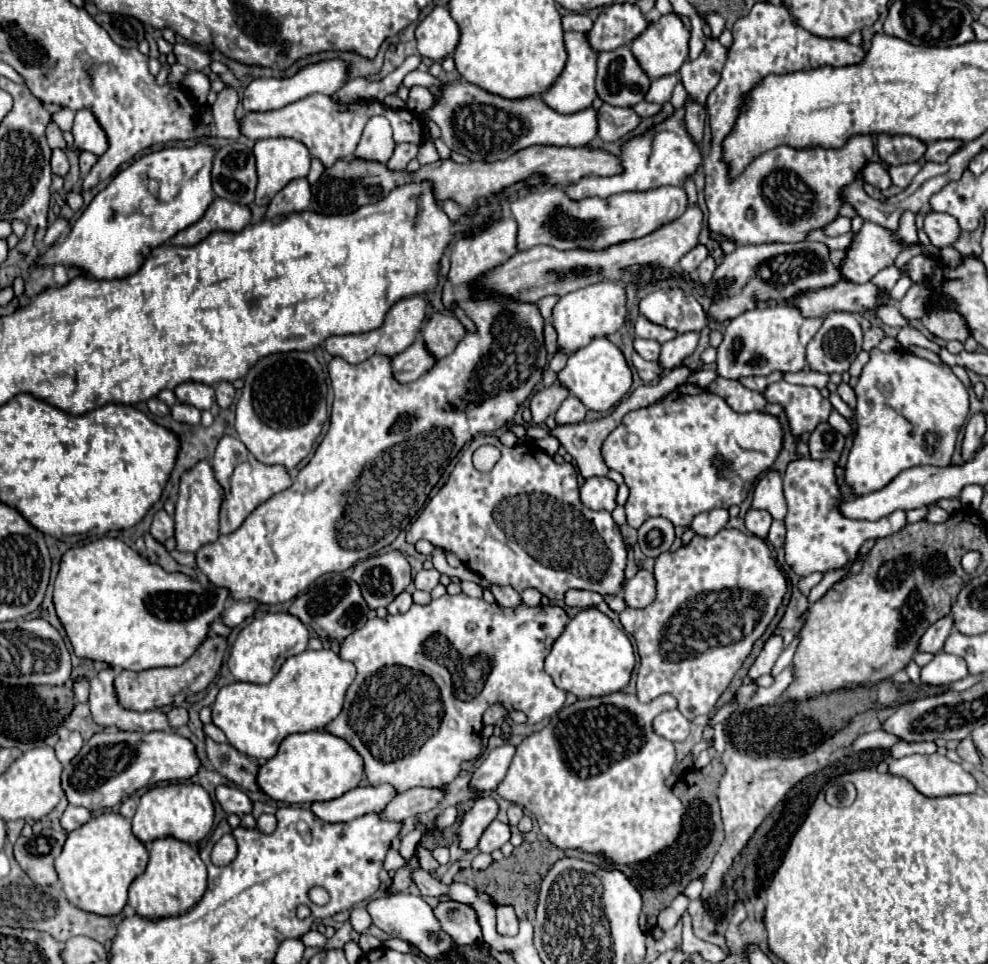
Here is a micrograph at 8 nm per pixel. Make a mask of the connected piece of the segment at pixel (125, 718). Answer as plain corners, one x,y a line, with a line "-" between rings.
107,668
101,670
91,680
91,694
89,694
89,706
93,720
107,728
117,726
119,730
133,730
133,732
153,732
153,730
167,730
167,716
159,710
147,710
147,712
135,712
127,710
119,704
117,692
115,692
115,670

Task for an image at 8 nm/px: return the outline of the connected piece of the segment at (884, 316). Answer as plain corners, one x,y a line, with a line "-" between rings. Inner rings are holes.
893,302
879,306
879,308
877,308
877,316
879,316
887,326
899,326
899,328
909,326
909,320
899,312
897,304
893,304

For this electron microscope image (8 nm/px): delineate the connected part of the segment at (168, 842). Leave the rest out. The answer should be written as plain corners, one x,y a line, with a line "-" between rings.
175,838
155,840
149,846
147,870
129,886
129,904
135,914
147,920
161,920
167,916
181,916
189,912
207,890
207,868
199,858
195,846

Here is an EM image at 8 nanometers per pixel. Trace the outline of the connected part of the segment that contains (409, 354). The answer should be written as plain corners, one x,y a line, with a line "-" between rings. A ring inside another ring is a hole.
417,338
405,352
393,358
393,374
401,384
405,384
405,382
417,380
425,372
429,372
435,364
437,364
437,358
431,356
423,340

